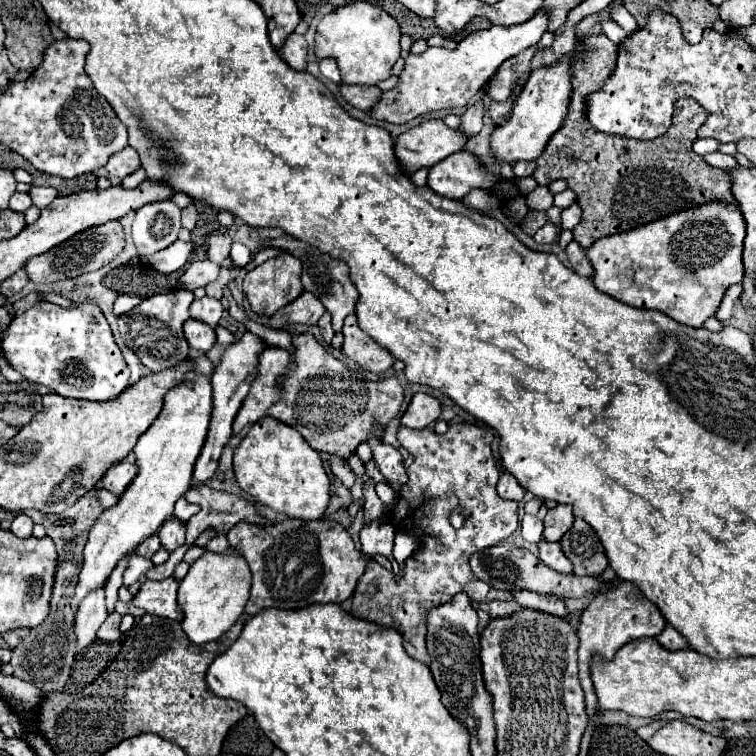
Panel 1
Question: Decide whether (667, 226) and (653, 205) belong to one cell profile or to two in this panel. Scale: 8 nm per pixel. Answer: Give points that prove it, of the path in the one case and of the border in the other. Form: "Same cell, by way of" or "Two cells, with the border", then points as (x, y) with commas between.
Two cells, with the border (608, 236), (635, 229), (640, 225), (660, 220), (660, 217), (671, 216), (672, 213), (695, 208), (696, 205), (715, 200)

